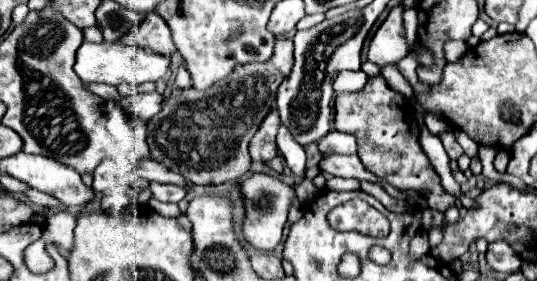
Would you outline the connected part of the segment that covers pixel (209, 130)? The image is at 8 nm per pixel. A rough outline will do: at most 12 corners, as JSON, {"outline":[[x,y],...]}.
{"outline":[[292,40],[208,90],[174,88],[148,124],[154,160],[234,182],[294,64]]}

